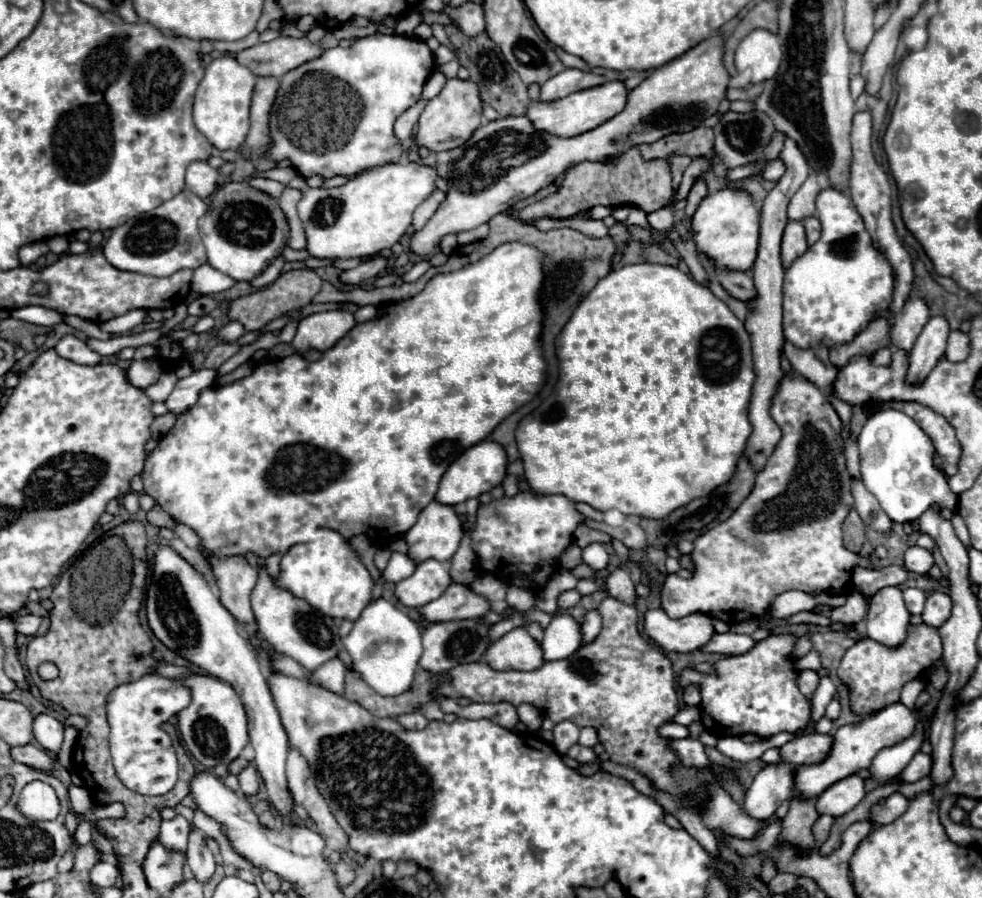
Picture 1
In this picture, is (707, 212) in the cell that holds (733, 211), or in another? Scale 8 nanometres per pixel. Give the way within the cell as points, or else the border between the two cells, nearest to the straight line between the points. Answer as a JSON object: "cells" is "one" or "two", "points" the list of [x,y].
{"cells":"one","points":[[719,216]]}

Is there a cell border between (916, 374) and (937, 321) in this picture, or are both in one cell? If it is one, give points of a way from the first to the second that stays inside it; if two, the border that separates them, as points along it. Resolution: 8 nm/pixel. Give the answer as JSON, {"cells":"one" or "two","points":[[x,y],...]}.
{"cells":"one","points":[[919,354]]}

